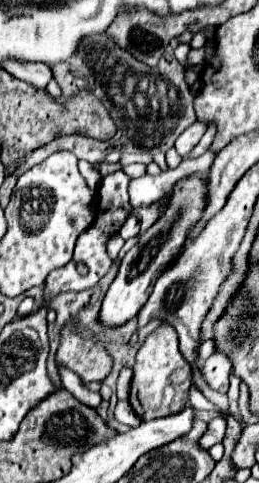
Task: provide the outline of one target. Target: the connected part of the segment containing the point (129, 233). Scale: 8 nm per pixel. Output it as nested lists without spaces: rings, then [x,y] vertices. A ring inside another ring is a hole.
[[[127,217],[127,221],[123,223],[119,235],[121,235],[125,241],[131,239],[131,237],[137,237],[137,235],[139,235],[139,221],[137,221],[135,217]]]

